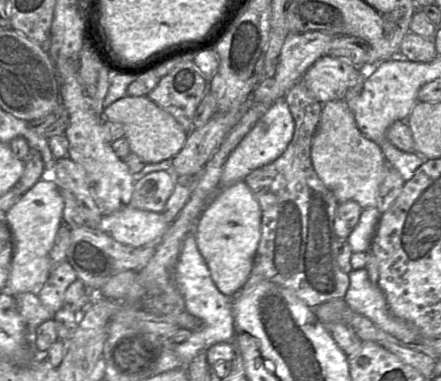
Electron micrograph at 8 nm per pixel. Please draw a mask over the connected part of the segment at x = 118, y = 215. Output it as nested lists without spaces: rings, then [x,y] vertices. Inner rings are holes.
[[[127,205],[102,216],[101,230],[117,242],[142,247],[160,241],[169,227],[161,213],[140,210]]]

